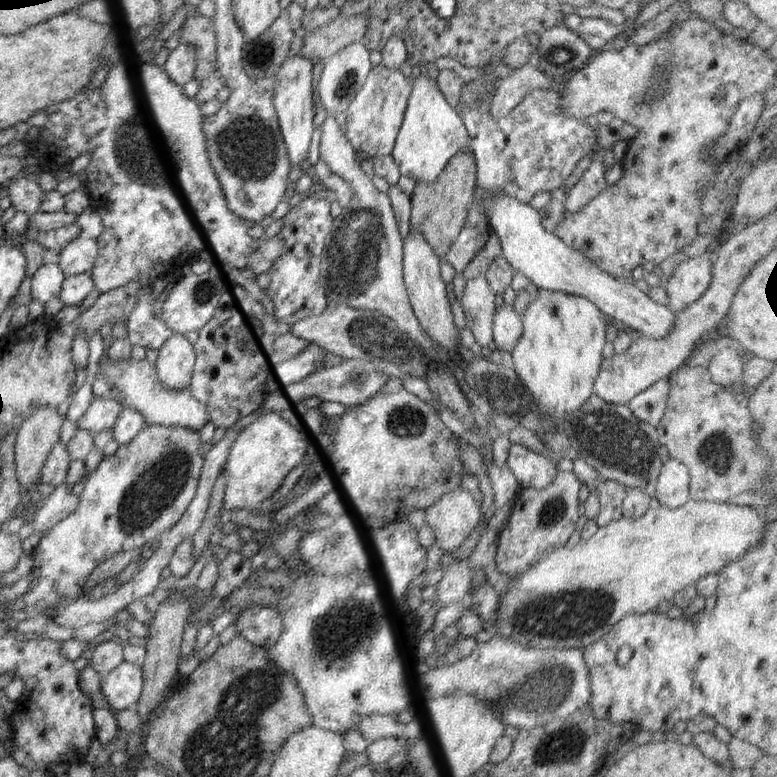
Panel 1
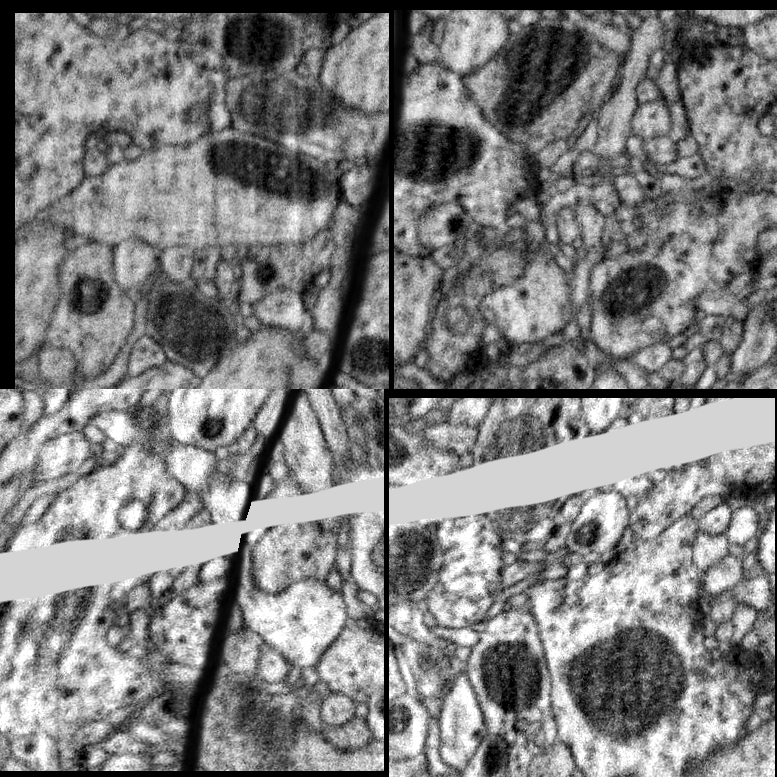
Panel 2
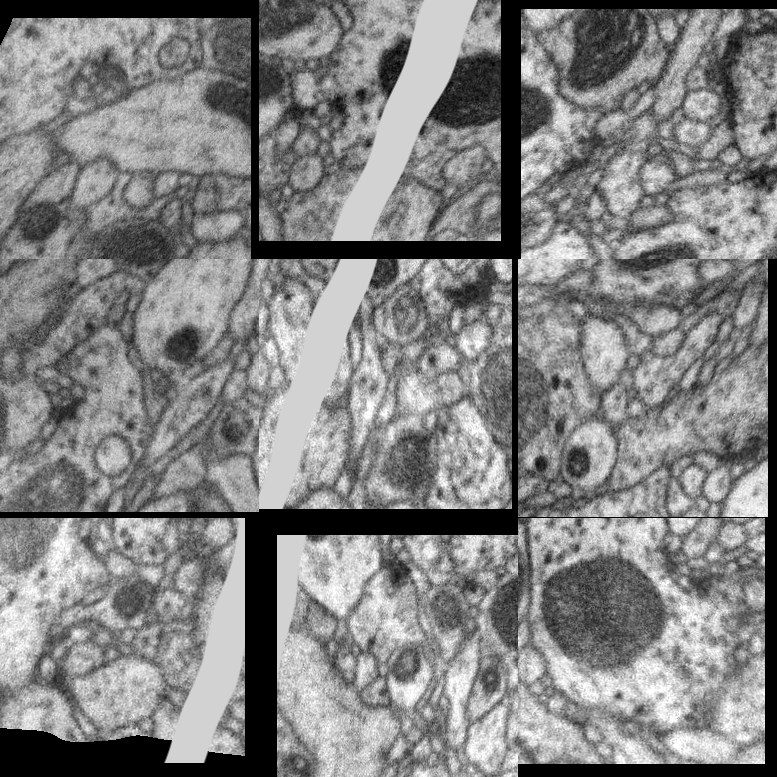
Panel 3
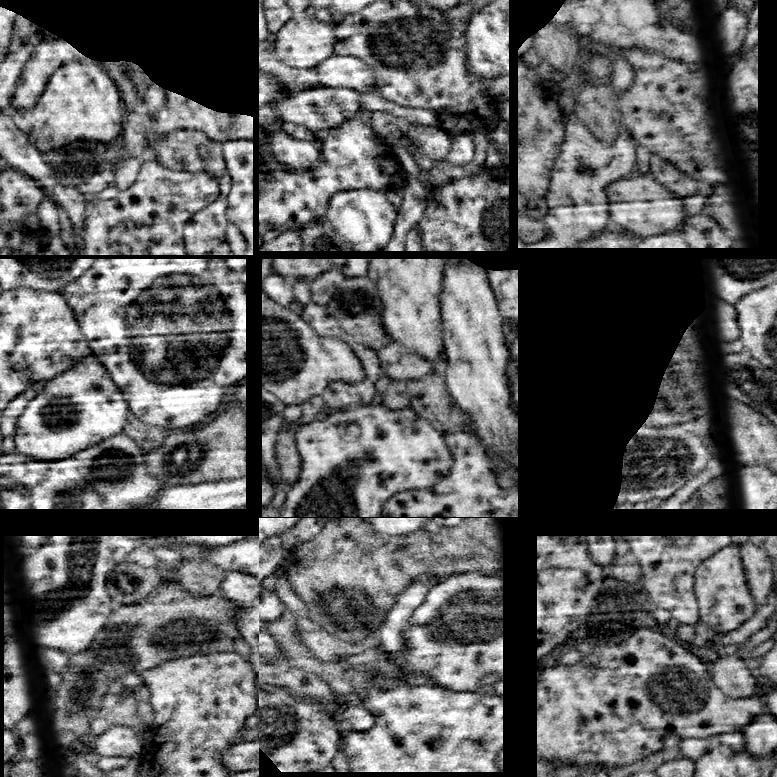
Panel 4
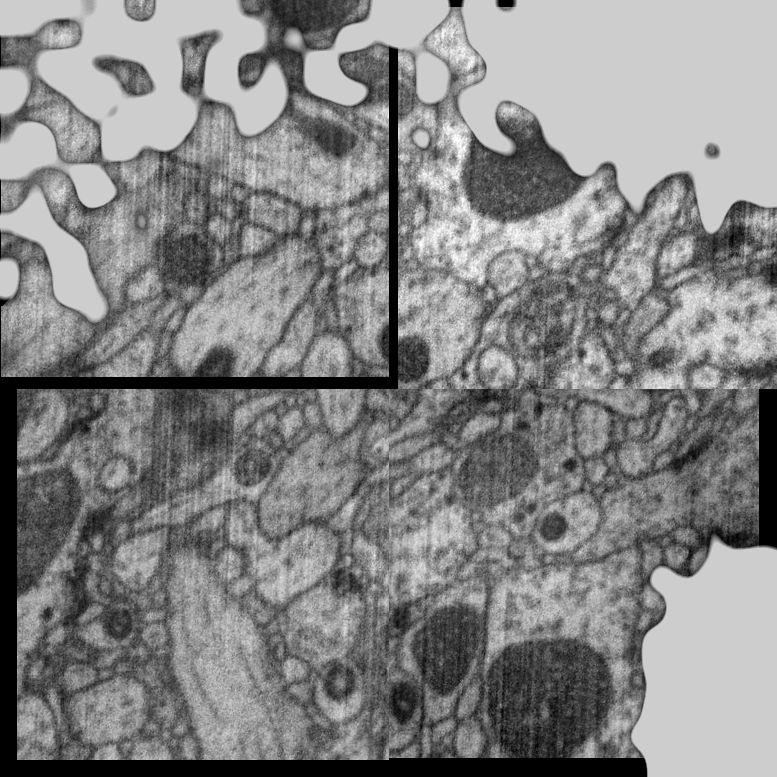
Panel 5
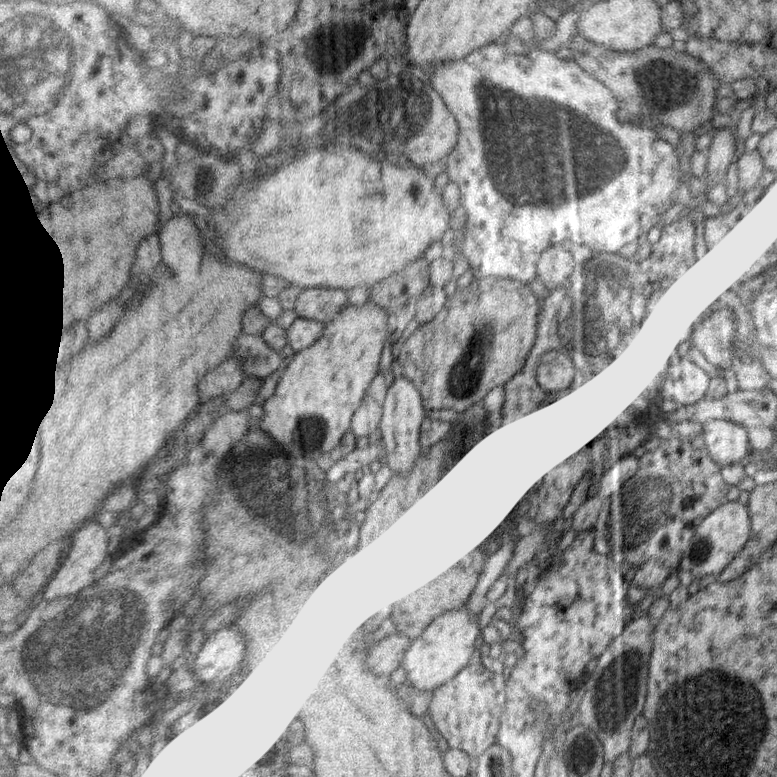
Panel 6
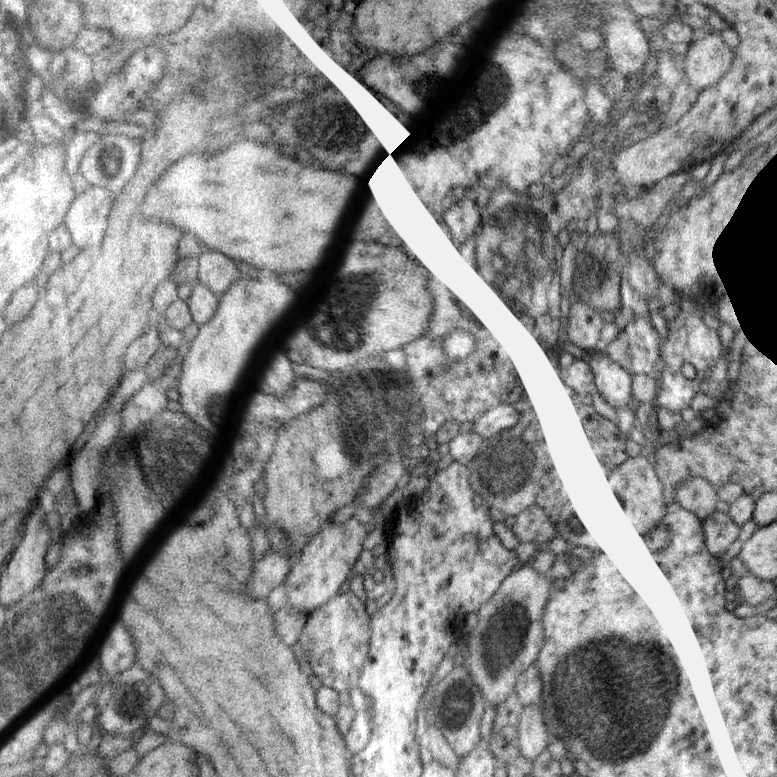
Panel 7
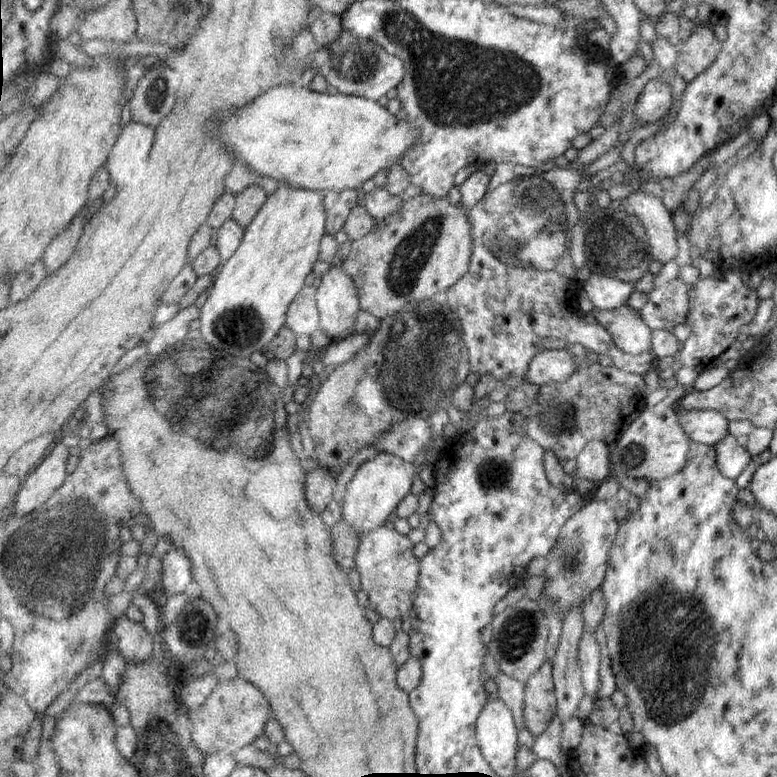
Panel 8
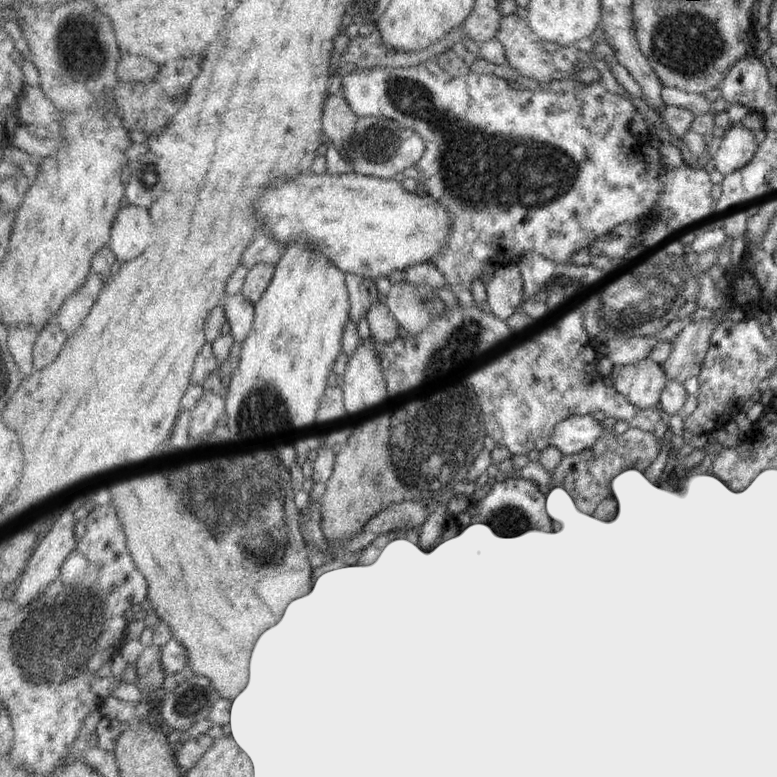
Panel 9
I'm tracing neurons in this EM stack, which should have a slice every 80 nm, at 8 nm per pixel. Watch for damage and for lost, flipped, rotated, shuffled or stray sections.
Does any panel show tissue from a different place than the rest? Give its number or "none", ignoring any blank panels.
4

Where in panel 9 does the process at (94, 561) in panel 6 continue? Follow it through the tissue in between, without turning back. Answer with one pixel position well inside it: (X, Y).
(47, 566)

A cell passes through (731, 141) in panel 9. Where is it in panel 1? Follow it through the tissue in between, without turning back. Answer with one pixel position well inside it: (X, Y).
(120, 685)

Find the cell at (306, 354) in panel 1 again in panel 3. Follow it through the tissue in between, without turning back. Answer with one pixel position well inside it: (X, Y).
(472, 342)

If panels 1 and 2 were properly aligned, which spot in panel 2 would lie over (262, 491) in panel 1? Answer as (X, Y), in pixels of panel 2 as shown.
(521, 270)

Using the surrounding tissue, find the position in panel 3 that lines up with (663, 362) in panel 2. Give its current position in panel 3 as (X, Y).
(670, 335)

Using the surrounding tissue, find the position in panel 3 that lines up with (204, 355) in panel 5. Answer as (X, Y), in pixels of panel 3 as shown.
(173, 319)

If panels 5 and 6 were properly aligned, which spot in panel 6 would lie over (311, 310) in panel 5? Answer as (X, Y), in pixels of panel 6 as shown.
(380, 378)

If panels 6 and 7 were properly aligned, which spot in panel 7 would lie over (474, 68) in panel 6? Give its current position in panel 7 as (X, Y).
(427, 72)

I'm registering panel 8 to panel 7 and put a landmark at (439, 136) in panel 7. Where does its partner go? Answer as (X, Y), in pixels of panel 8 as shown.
(468, 122)

